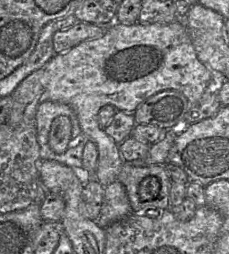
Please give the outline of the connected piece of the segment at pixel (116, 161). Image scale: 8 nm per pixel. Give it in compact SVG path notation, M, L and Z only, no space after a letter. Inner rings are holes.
M178 20L168 24L132 25L112 23L104 35L99 38L85 40L70 50L55 54L45 65L47 73L47 87L43 93L43 100L50 100L67 104L76 113L82 133L86 139L93 141L98 149L98 162L94 178L105 187L105 196L97 225L105 229L113 222L120 220L133 211L124 186L117 180L117 176L125 162L121 156L119 144L105 133L98 121L98 113L105 105L113 105L117 110L134 113L137 107L146 99L158 92L177 90L189 101L189 104L198 102L209 82L213 72L197 57L187 28Z

